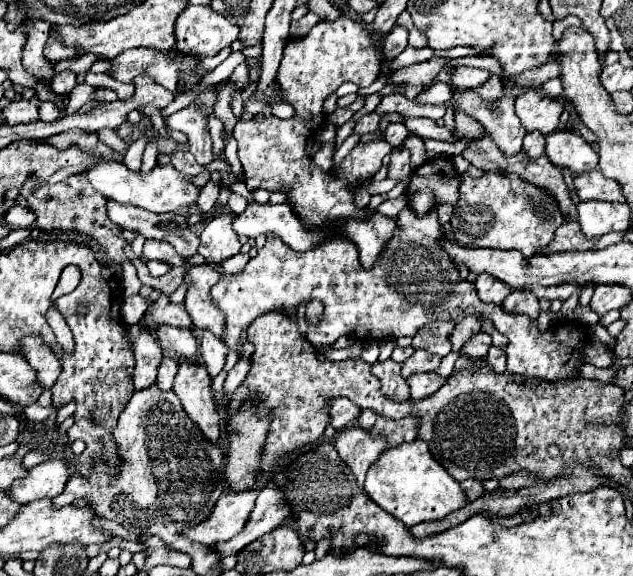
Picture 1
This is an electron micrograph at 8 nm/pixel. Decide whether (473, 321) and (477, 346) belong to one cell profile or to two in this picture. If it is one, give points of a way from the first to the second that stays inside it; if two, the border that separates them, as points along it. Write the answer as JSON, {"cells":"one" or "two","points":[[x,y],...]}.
{"cells":"two","points":[[460,352],[461,347],[464,345],[464,342],[467,341],[468,338],[471,338],[471,335],[478,333],[478,330],[481,330]]}

